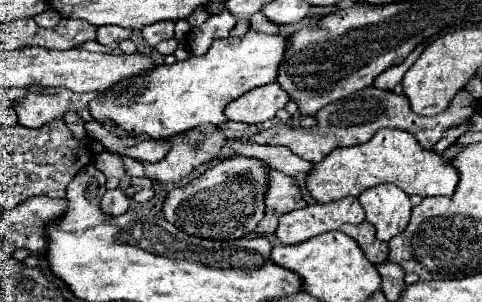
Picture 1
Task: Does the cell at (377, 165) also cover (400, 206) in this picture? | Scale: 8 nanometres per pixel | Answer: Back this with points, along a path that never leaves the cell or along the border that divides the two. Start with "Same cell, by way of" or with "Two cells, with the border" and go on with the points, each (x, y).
Two cells, with the border (359, 198), (363, 191), (382, 184), (395, 184), (410, 196)

